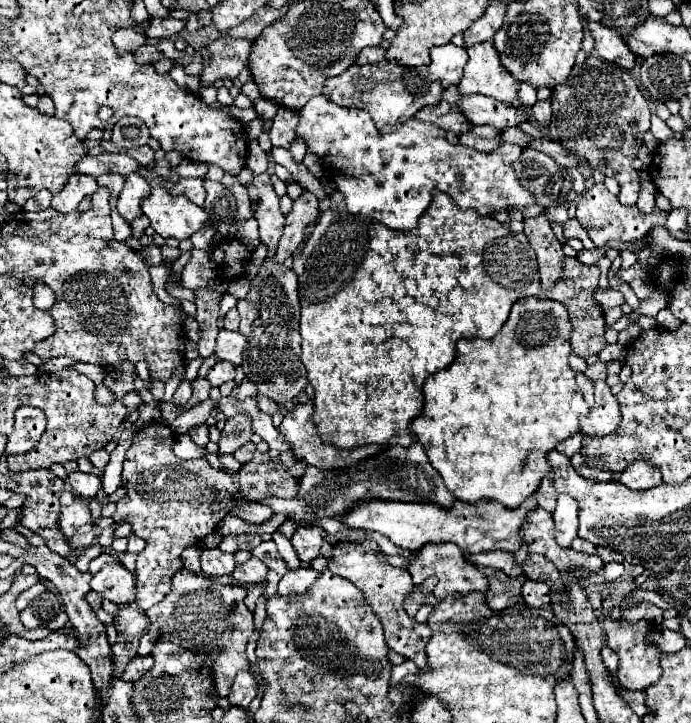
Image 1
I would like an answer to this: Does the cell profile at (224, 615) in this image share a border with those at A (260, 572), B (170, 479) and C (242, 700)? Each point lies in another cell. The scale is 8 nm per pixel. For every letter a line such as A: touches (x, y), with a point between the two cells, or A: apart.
A: touches (241, 585)
B: touches (168, 592)
C: touches (234, 678)

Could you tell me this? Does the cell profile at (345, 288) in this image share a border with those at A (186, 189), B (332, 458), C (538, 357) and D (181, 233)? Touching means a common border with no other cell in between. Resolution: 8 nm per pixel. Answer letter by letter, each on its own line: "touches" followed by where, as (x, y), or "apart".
A: apart
B: touches (331, 443)
C: touches (455, 355)
D: apart

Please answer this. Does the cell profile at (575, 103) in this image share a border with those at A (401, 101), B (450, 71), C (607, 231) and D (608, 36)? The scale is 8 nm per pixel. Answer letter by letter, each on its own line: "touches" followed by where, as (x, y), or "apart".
A: apart
B: apart
C: touches (623, 203)
D: touches (610, 62)

